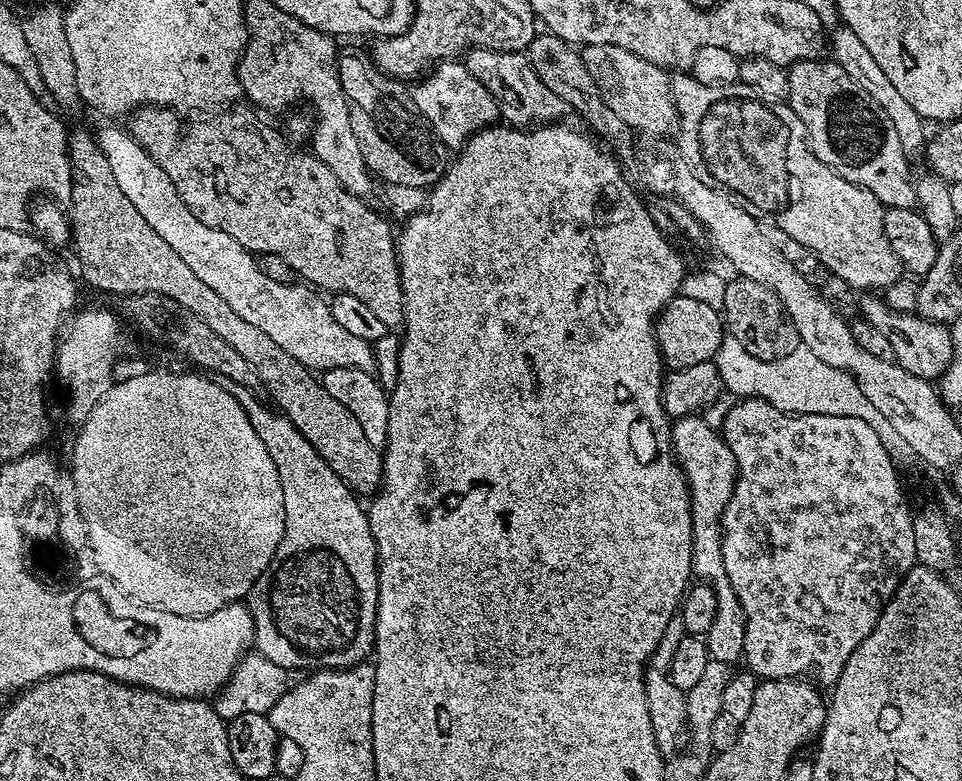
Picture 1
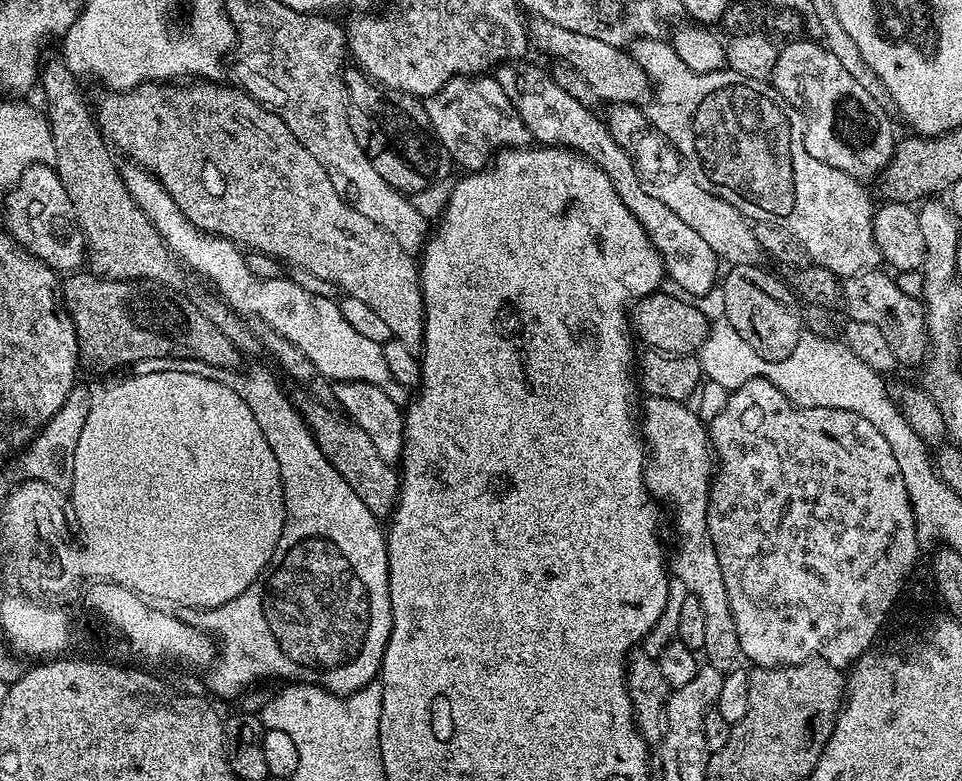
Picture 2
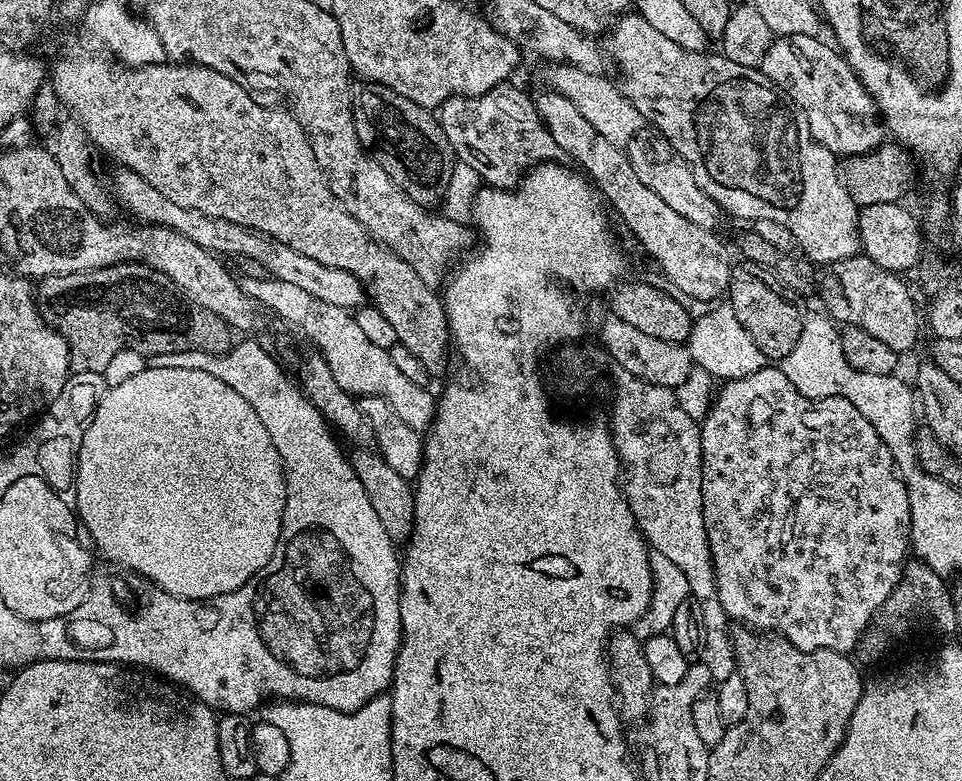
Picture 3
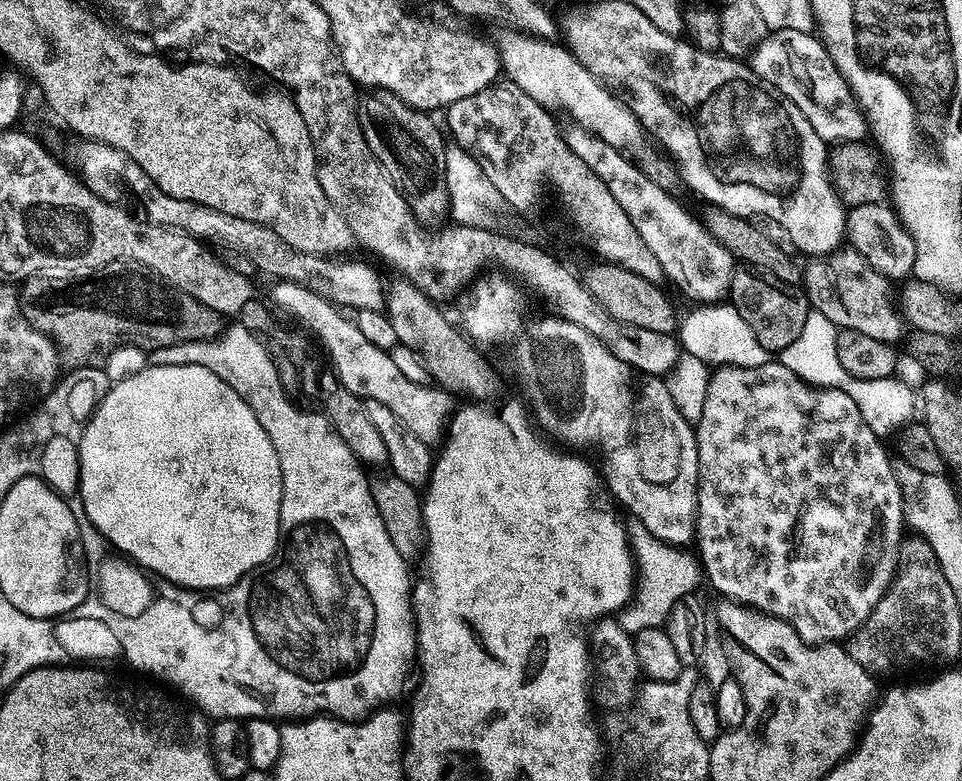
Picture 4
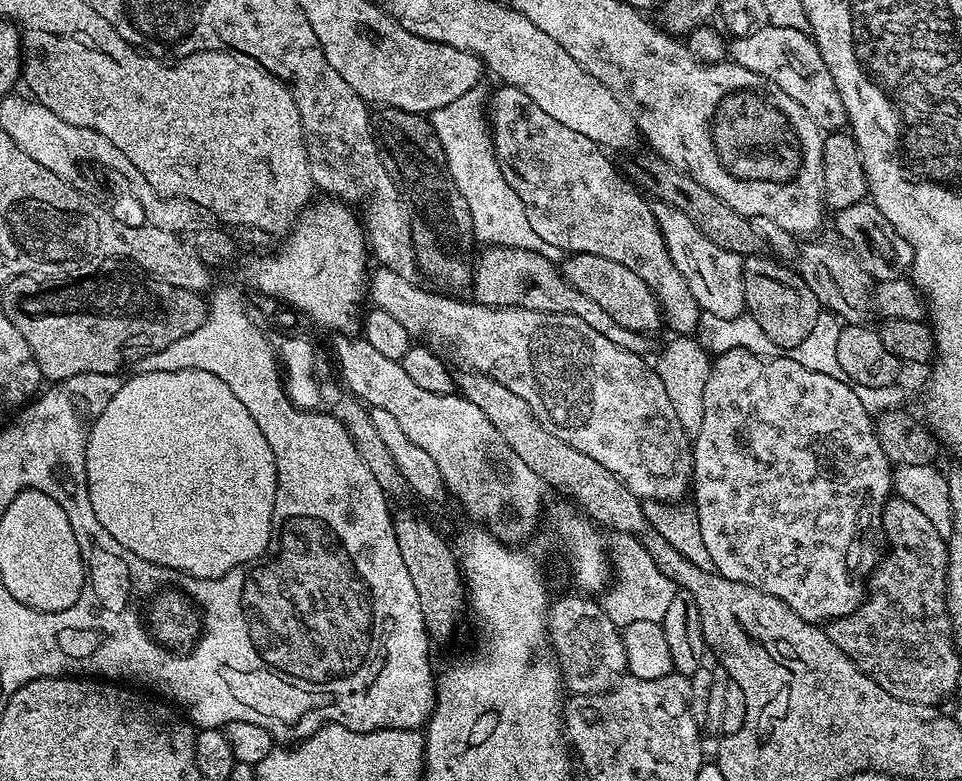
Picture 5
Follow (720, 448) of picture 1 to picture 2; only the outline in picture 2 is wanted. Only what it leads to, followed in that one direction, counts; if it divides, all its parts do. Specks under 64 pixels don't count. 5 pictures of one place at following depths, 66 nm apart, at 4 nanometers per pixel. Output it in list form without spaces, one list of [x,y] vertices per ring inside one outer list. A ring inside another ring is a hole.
[[[649,395],[646,402],[642,404],[642,440],[646,445],[646,463],[644,465],[644,485],[648,488],[648,495],[655,498],[657,501],[663,502],[665,500],[666,503],[672,507],[672,516],[676,519],[676,536],[680,541],[676,544],[676,557],[671,557],[670,560],[670,568],[674,573],[675,579],[685,584],[685,590],[687,595],[696,596],[698,598],[698,602],[702,606],[702,618],[706,618],[706,630],[708,633],[706,634],[706,642],[704,643],[704,647],[702,649],[703,659],[710,666],[715,666],[715,664],[728,664],[731,669],[743,665],[745,663],[744,655],[742,654],[742,646],[738,642],[738,638],[736,637],[735,631],[733,631],[732,627],[732,611],[730,610],[730,606],[728,605],[728,595],[726,594],[726,582],[722,582],[722,566],[718,566],[718,554],[714,550],[714,542],[710,538],[710,530],[708,529],[708,502],[710,499],[710,489],[712,487],[712,482],[714,479],[714,453],[712,451],[712,445],[710,443],[710,437],[708,434],[708,429],[706,427],[705,421],[700,421],[698,417],[695,416],[694,413],[691,412],[687,407],[689,406],[687,403],[672,401],[670,398],[651,396]]]

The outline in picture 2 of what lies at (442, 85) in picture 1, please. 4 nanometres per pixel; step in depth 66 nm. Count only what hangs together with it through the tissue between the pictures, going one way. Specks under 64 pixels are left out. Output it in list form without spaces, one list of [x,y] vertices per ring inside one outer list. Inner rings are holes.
[[[480,74],[475,78],[455,76],[446,82],[442,90],[427,97],[424,104],[434,134],[464,170],[479,170],[493,159],[494,150],[522,148],[529,143],[528,128],[510,99],[510,93],[502,90],[495,75]]]

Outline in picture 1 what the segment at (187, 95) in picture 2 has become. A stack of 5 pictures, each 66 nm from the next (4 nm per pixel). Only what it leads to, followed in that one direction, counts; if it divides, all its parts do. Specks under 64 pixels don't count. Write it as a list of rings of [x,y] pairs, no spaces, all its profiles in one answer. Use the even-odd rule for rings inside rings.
[[[141,106],[131,113],[132,125],[130,131],[134,139],[144,147],[150,154],[150,158],[154,158],[154,162],[158,162],[158,166],[162,166],[162,170],[166,170],[166,174],[170,178],[170,182],[174,182],[174,190],[182,198],[182,202],[186,202],[186,206],[190,206],[190,214],[194,214],[194,218],[198,218],[198,222],[206,222],[206,226],[214,226],[214,230],[222,230],[222,234],[230,234],[230,238],[234,238],[234,242],[238,242],[247,252],[253,254],[278,254],[278,258],[282,258],[292,267],[293,273],[301,281],[307,282],[313,289],[323,290],[328,294],[345,292],[346,294],[354,294],[354,298],[358,298],[362,302],[366,302],[366,306],[380,319],[385,329],[396,330],[403,325],[404,322],[404,295],[402,294],[402,282],[400,281],[400,262],[396,251],[397,237],[394,235],[394,228],[387,224],[370,205],[364,204],[363,199],[352,196],[338,182],[338,178],[334,178],[334,174],[330,174],[330,166],[326,166],[314,155],[307,151],[300,152],[295,156],[288,147],[289,141],[283,135],[280,136],[276,132],[270,130],[263,132],[260,129],[260,120],[255,116],[257,113],[252,112],[228,112],[232,110],[224,110],[213,120],[208,120],[205,124],[196,124],[189,130],[185,136],[180,136],[180,128],[176,124],[162,124],[166,120],[167,113],[155,106]]]

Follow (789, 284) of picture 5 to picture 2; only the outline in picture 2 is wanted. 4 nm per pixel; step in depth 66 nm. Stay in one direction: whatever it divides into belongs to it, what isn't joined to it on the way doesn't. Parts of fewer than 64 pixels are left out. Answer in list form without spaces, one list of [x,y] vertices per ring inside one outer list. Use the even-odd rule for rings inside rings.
[[[734,264],[723,273],[723,319],[727,327],[734,329],[742,338],[742,342],[746,342],[746,346],[750,346],[754,354],[758,354],[760,360],[785,360],[790,358],[790,354],[794,354],[794,346],[798,346],[805,331],[804,320],[800,317],[801,305],[782,280],[780,282],[763,268],[752,264]]]

